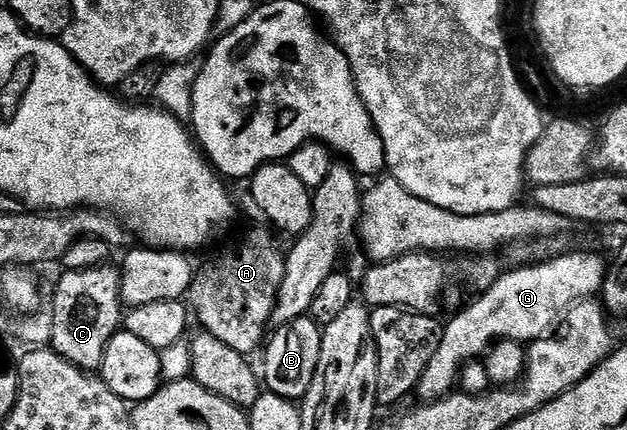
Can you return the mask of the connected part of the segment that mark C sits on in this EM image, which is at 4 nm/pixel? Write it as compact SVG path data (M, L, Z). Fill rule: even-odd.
M115 265L90 267L84 271L63 271L55 296L51 299L50 350L56 351L65 361L77 365L83 371L95 373L105 361L105 349L125 319L125 304L119 298L120 268Z

